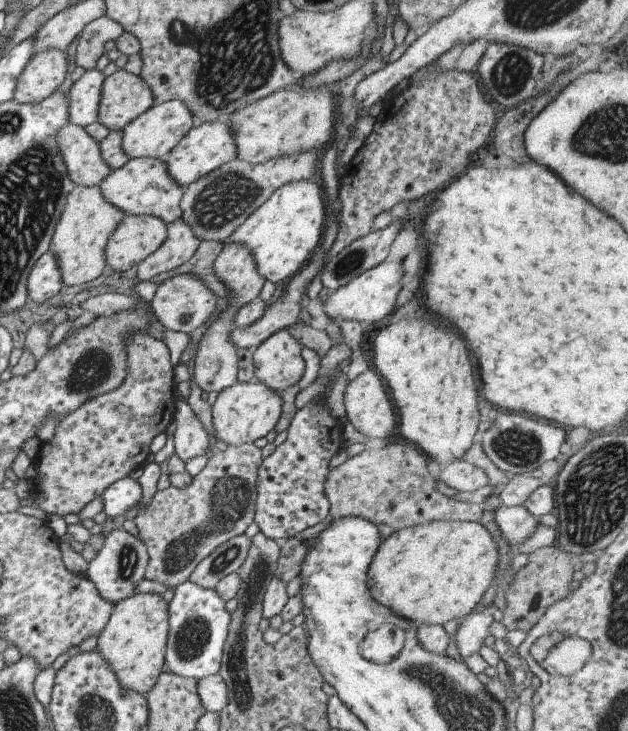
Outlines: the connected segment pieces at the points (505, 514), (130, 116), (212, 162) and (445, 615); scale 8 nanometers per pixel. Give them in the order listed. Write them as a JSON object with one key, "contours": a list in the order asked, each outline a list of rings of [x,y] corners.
{"contours":[[[[500,503],[494,512],[494,518],[500,528],[501,536],[515,551],[538,528],[535,516],[523,506],[504,506]]],[[[118,69],[102,84],[97,121],[112,132],[121,131],[153,105],[152,90],[140,75]]],[[[216,121],[209,123],[195,123],[188,134],[174,146],[169,154],[163,158],[168,168],[168,176],[174,178],[174,182],[182,188],[188,188],[190,184],[198,182],[206,174],[216,170],[223,164],[232,162],[238,156],[238,148],[234,142],[234,132],[228,122]]],[[[474,520],[416,524],[384,539],[368,570],[370,596],[414,622],[440,625],[470,614],[491,585],[498,568],[498,546],[490,532]]]]}

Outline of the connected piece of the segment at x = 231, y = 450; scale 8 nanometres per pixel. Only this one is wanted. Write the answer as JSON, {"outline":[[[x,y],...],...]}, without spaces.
{"outline":[[[253,442],[228,446],[210,456],[190,486],[158,489],[150,502],[142,502],[133,522],[149,556],[144,579],[175,589],[188,581],[196,566],[220,544],[244,534],[255,514],[256,476],[262,461],[261,449]]]}

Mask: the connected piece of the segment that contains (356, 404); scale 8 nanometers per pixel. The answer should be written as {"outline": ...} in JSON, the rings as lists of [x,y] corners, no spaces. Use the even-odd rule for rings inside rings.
{"outline":[[[371,370],[356,376],[350,381],[344,391],[344,406],[346,407],[346,420],[354,426],[354,428],[369,438],[384,438],[388,440],[390,434],[396,428],[396,412],[394,412],[394,404],[388,398],[382,378]]]}

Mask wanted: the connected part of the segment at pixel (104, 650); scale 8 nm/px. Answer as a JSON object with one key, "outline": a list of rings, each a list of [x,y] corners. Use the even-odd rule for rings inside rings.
{"outline":[[[134,593],[114,605],[110,622],[98,636],[97,647],[126,690],[146,696],[154,688],[154,683],[165,670],[168,622],[168,602],[162,598],[162,593]]]}

